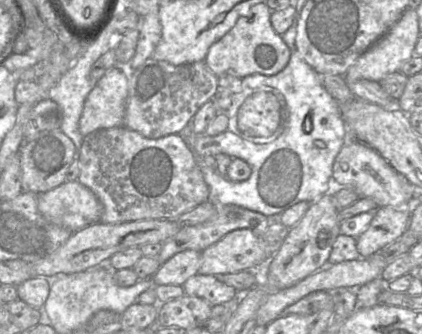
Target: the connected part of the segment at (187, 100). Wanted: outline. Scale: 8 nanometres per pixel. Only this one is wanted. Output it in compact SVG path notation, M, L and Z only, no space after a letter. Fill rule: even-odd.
M149 58L133 72L128 81L123 126L149 139L179 134L196 112L213 98L218 87L218 77L205 61L173 65Z

